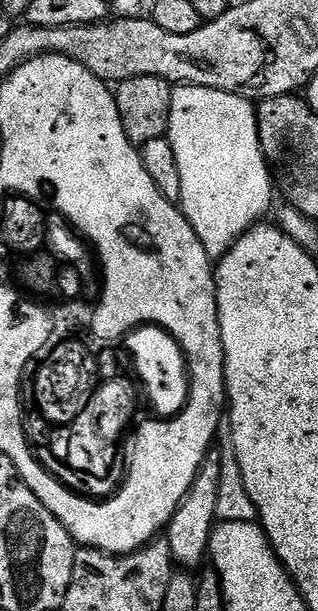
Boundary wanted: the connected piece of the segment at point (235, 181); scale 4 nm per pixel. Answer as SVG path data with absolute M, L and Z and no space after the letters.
M195 85L177 86L172 92L168 140L180 171L180 191L177 196L180 198L182 214L188 219L192 231L196 231L200 243L204 243L204 251L208 256L220 259L248 230L265 218L262 216L269 211L274 193L276 197L275 182L274 185L270 182L271 166L258 138L255 106L244 97L224 91Z

